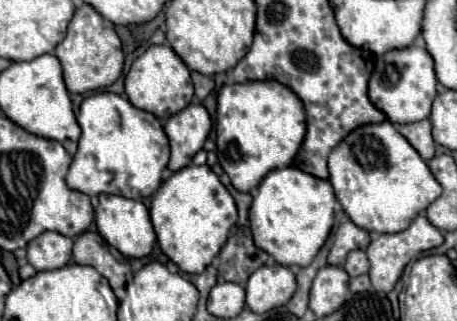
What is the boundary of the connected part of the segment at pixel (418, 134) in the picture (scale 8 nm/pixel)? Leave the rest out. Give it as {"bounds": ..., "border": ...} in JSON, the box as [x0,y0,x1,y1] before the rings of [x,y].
{"bounds":[396,119,434,161],"border":[[[428,119],[424,121],[416,121],[416,123],[406,123],[406,125],[396,125],[396,129],[410,141],[410,145],[420,153],[420,157],[424,161],[434,157],[434,141],[432,141],[432,125]]]}

